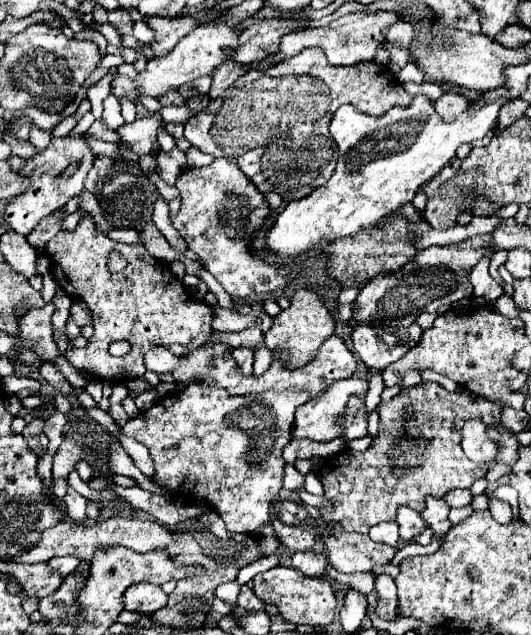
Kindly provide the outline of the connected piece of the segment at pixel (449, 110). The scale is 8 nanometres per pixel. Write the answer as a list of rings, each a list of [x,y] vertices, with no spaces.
[[[444,93],[436,101],[436,111],[440,111],[440,115],[444,115],[444,119],[454,119],[466,105],[468,105],[468,101],[462,95]]]

